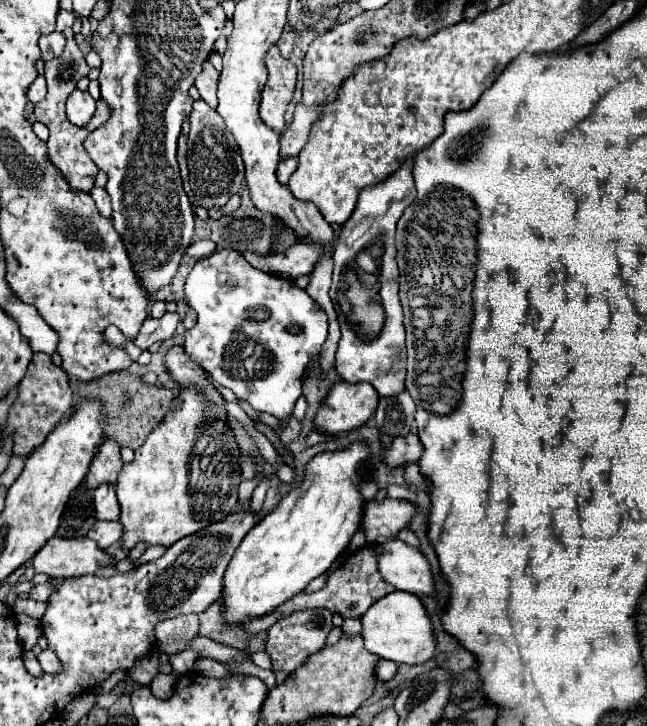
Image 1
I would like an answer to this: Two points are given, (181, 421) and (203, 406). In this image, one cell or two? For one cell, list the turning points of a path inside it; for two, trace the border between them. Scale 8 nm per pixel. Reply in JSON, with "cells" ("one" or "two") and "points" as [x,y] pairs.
{"cells":"one","points":[[194,415]]}

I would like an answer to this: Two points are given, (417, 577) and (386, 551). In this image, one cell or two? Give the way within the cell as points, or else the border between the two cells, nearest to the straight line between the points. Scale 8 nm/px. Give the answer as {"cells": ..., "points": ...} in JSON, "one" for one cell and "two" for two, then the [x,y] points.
{"cells":"one","points":[[412,577],[399,552]]}

